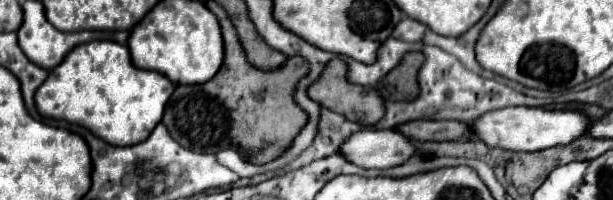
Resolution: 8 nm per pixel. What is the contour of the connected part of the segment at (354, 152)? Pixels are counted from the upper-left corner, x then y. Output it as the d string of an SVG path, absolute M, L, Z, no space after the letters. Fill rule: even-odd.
M360 130L350 134L340 146L340 156L360 168L398 166L414 152L414 142L394 130Z

